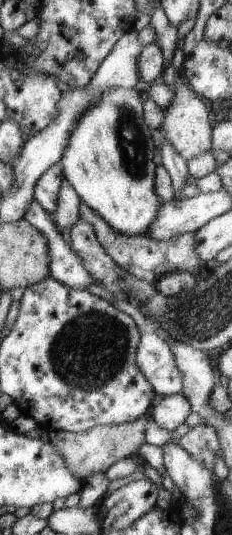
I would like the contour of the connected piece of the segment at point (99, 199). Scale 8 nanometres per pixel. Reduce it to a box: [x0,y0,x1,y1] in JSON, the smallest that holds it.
[58,88,163,236]

